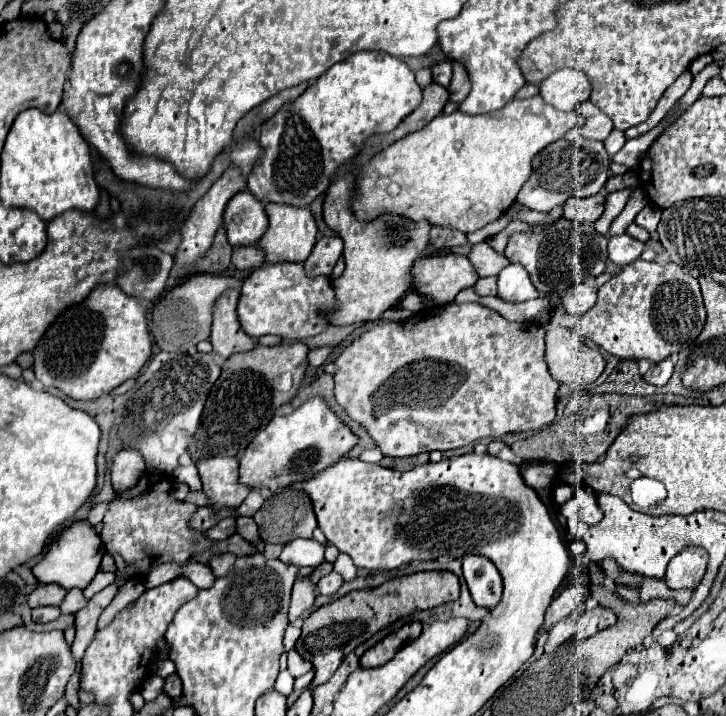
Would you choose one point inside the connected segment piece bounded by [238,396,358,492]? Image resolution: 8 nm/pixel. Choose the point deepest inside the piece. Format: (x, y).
(292, 448)

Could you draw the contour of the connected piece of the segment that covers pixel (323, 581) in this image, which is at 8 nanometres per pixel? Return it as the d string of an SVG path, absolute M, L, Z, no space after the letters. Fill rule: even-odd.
M330 572L326 576L320 578L320 582L316 584L320 594L336 594L336 590L342 586L342 576L338 576L338 572Z

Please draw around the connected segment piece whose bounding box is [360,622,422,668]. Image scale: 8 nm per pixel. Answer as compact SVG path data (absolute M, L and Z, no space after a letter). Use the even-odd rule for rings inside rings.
M408 622L408 624L404 624L396 632L388 634L382 642L378 642L370 650L366 650L364 656L360 658L360 666L364 666L364 668L376 668L376 666L386 664L388 660L394 658L394 654L400 648L404 648L406 644L416 640L420 636L420 632L422 632L422 624L420 622Z

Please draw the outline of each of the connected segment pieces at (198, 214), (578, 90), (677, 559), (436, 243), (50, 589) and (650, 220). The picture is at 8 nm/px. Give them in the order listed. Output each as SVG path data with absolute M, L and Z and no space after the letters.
M228 166L224 170L224 174L212 184L212 188L194 204L190 216L184 220L180 232L182 232L182 244L178 248L178 254L176 254L176 262L182 264L182 266L190 266L194 260L198 260L210 246L212 246L212 240L214 240L214 234L216 230L222 226L222 216L224 216L224 208L228 204L228 200L238 194L240 190L246 188L246 178L242 176L240 168L236 166Z
M562 68L538 86L542 100L556 110L572 112L590 98L590 82L574 68Z
M700 546L682 548L670 562L666 570L666 584L674 590L678 588L696 588L706 572L708 552Z
M434 226L430 230L430 246L436 250L444 250L444 248L456 248L456 246L464 246L466 234L458 232L454 228L438 228Z
M40 584L30 596L28 596L28 604L30 608L38 608L38 606L60 606L60 602L64 600L66 590L56 586L56 584Z
M646 204L634 218L634 224L642 226L644 230L648 230L650 234L656 232L656 226L658 226L658 220L660 220L660 208L654 208L654 204Z

